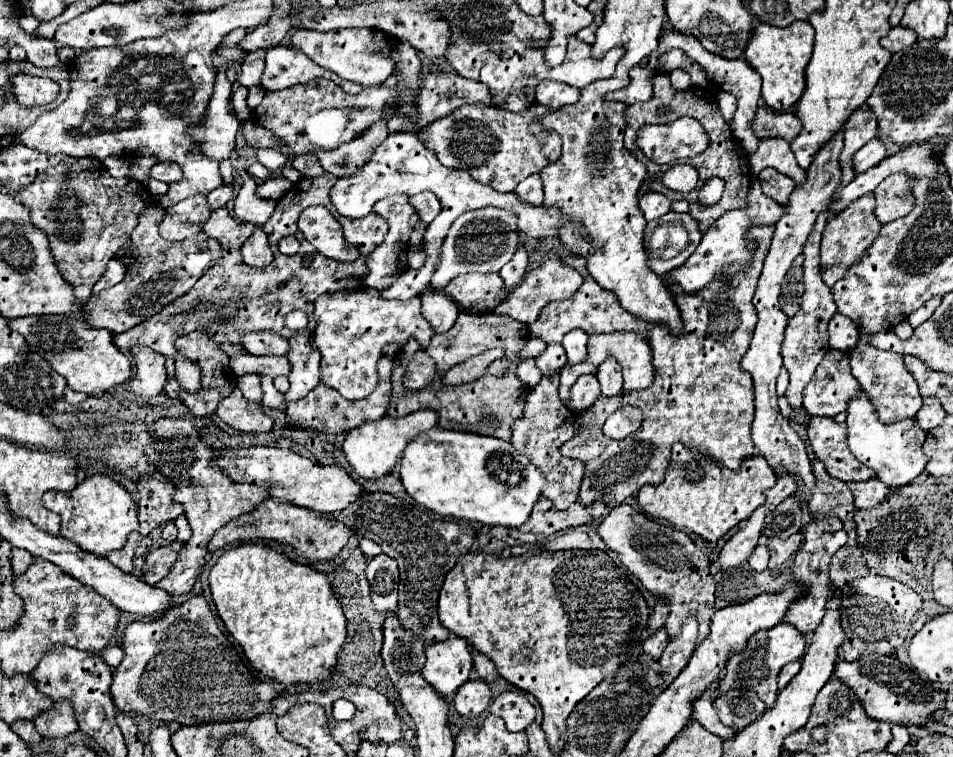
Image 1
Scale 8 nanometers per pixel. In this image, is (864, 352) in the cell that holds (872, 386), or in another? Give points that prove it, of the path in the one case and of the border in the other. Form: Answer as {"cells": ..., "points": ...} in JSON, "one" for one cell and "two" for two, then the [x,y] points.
{"cells":"one","points":[[865,372]]}

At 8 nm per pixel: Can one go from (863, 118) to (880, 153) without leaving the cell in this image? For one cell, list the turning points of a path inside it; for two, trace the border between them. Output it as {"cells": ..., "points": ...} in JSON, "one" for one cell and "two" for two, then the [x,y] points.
{"cells":"two","points":[[856,175],[854,167],[852,167],[852,159],[855,152],[865,146],[867,142],[877,137]]}

